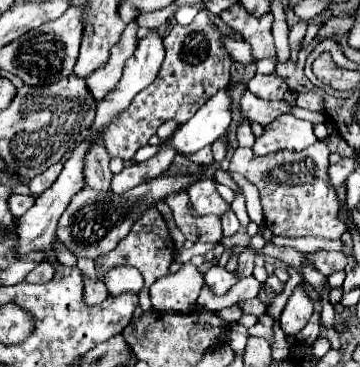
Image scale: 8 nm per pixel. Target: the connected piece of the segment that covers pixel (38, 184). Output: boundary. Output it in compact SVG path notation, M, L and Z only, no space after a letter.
M56 163L56 165L48 167L44 173L36 175L34 179L30 179L30 181L28 181L28 189L30 189L30 193L32 193L34 197L42 195L42 193L44 193L44 191L58 179L60 171L62 171L62 163Z

